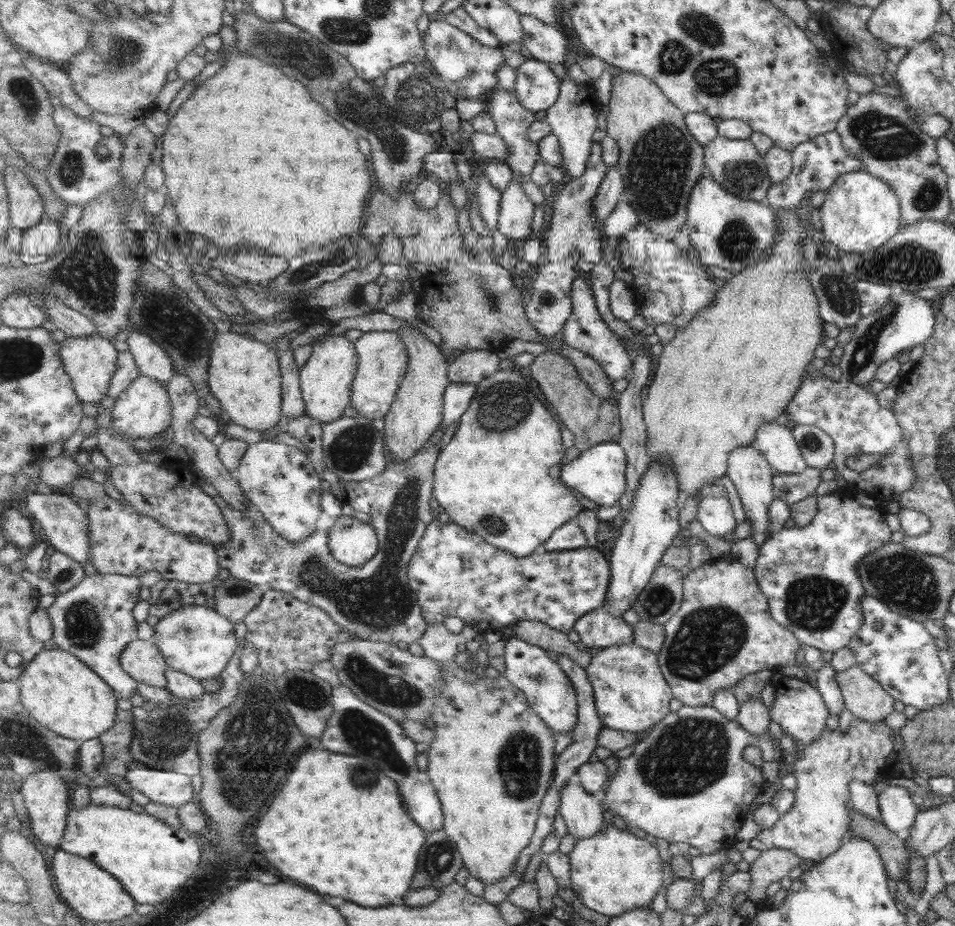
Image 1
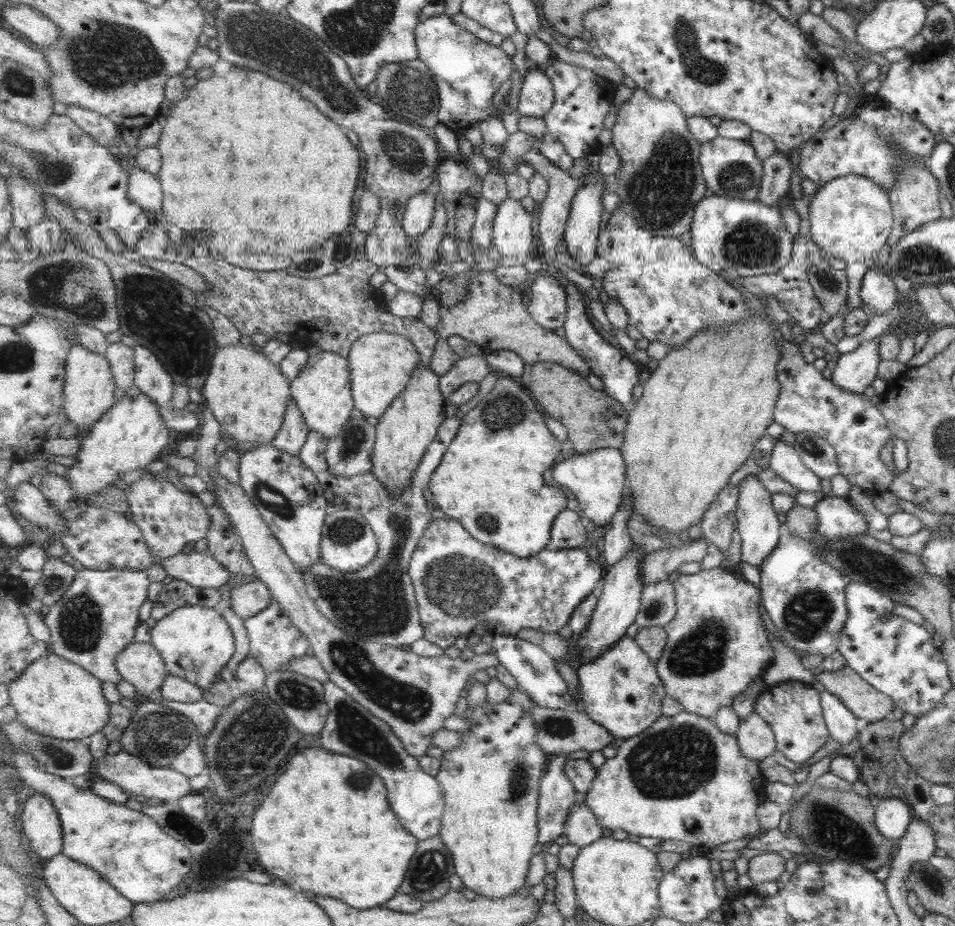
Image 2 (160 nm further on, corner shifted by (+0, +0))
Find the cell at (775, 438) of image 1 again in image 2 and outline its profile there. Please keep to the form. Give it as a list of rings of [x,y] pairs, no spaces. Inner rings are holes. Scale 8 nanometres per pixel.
[[[780,437],[774,439],[769,468],[798,492],[820,491],[819,479],[801,462],[795,449]]]

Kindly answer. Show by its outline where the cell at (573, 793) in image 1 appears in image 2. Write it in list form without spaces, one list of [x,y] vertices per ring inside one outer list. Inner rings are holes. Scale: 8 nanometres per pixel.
[[[580,794],[574,810],[567,819],[565,837],[579,848],[585,848],[601,839],[605,830],[600,825],[596,814],[586,803],[584,794]]]

